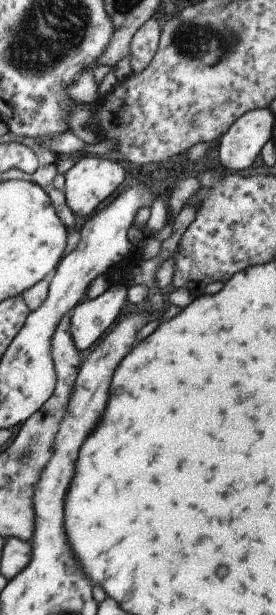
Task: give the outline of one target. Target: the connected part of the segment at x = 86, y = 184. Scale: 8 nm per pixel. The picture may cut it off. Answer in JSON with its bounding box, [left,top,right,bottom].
[63,154,125,219]

